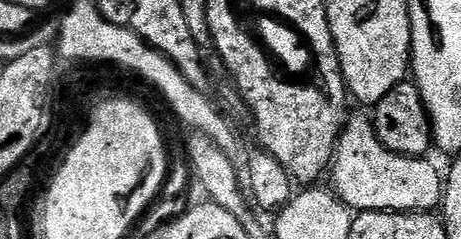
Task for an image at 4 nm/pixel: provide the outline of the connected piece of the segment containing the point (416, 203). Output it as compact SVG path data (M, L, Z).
M351 114L334 148L333 194L355 212L405 211L434 213L441 208L444 175L438 172L433 158L392 153L378 139L373 122L362 115Z

